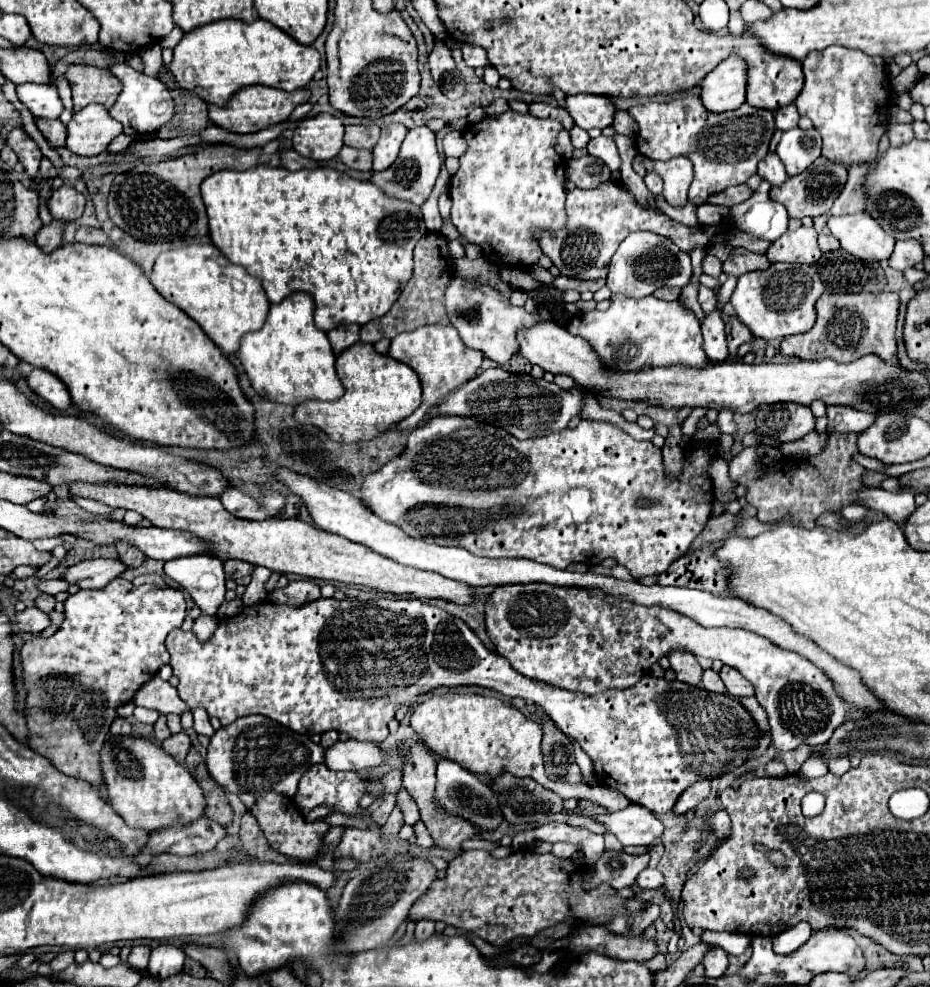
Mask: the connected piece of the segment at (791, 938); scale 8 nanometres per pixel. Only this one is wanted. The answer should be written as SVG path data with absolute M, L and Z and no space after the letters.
M801 922L801 924L777 934L777 938L773 938L773 950L777 954L791 954L797 948L801 948L809 938L811 938L811 928L809 928L809 924Z

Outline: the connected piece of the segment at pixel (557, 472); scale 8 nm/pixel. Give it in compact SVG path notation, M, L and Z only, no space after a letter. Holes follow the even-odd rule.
M437 416L437 418L429 420L425 426L415 428L409 434L407 446L401 456L387 462L381 470L365 476L359 492L361 492L361 502L375 516L381 516L381 520L385 520L389 524L397 524L407 536L413 536L419 540L429 540L433 544L437 542L441 546L459 546L459 548L469 550L475 556L487 556L487 558L527 558L527 560L549 564L553 568L567 568L573 562L585 562L585 564L597 566L605 558L613 558L613 560L617 560L617 564L625 566L635 580L639 580L643 576L653 576L653 574L659 576L661 572L665 572L673 560L677 560L683 552L687 552L687 548L691 546L695 536L705 528L705 524L711 516L711 506L713 506L713 484L711 484L711 478L707 476L707 462L713 456L715 456L713 444L709 446L709 442L691 440L685 448L683 472L677 480L671 480L663 474L661 448L653 446L651 442L641 442L641 440L631 438L627 432L623 432L621 428L617 428L611 422L583 418L579 422L579 426L573 430L565 428L565 432L553 432L553 434L547 434L541 438L531 438L531 440L517 440L515 436L507 434L505 430L493 428L493 426L483 426L481 422L477 422L473 418ZM639 498L649 498L649 500L653 500L653 504L641 508L641 506L637 506Z

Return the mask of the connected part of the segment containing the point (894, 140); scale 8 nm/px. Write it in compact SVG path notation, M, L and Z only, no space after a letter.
M891 124L887 128L887 134L889 134L889 140L891 140L891 146L899 146L899 144L913 140L911 124Z

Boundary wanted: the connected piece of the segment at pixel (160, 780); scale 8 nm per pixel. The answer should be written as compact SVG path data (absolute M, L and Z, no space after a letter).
M109 736L99 752L103 782L111 808L131 826L149 832L171 824L187 824L203 816L205 798L197 780L169 756L159 742L141 736Z

